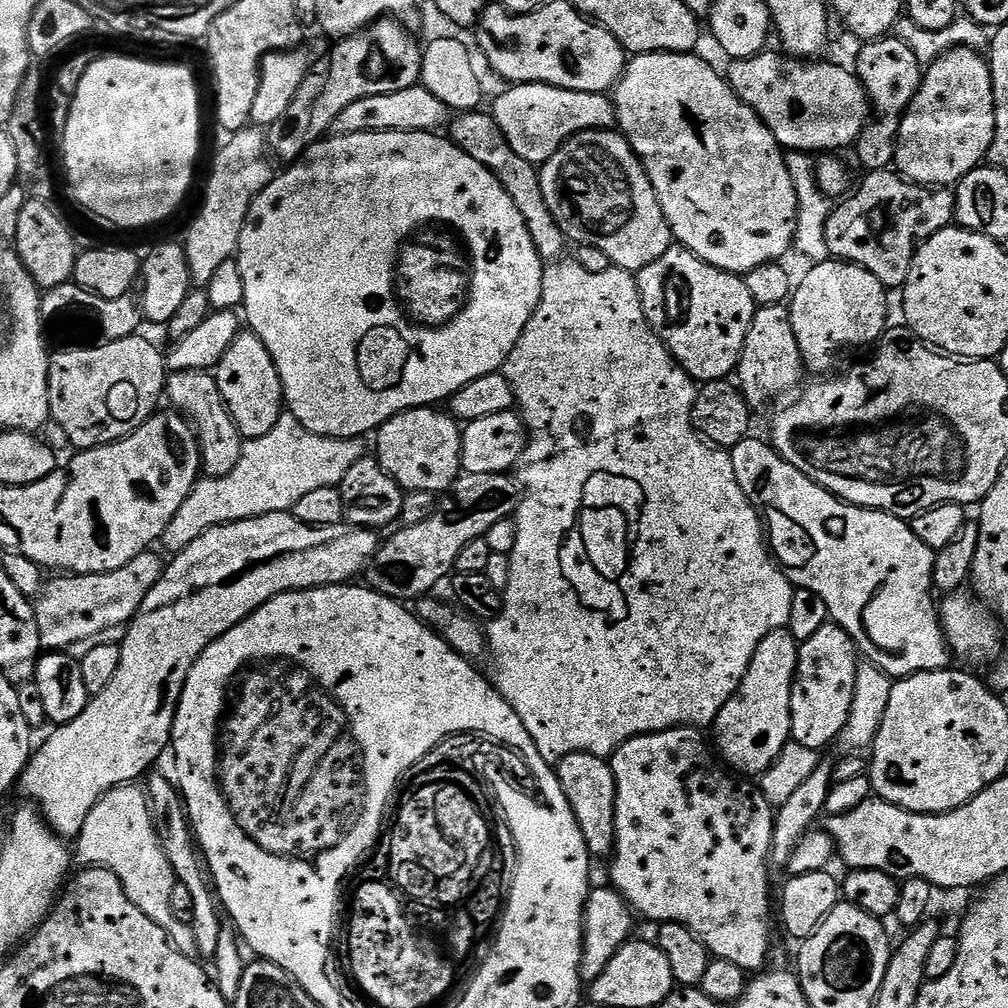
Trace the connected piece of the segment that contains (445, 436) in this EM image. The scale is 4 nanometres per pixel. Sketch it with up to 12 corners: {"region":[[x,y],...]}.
{"region":[[435,407],[377,428],[375,459],[408,492],[461,475],[461,425]]}

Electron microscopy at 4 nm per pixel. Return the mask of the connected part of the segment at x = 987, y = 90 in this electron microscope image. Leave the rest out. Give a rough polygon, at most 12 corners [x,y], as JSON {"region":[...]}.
{"region":[[987,59],[927,65],[896,133],[895,171],[955,186],[985,163]]}

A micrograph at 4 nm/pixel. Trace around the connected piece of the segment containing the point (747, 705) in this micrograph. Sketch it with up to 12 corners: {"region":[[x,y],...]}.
{"region":[[758,642],[714,716],[723,763],[767,773],[792,740],[800,644]]}

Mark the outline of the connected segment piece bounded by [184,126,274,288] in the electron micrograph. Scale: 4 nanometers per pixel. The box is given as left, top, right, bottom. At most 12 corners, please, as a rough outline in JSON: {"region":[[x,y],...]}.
{"region":[[263,129],[214,158],[184,238],[192,282],[239,251],[249,207],[274,178]]}

